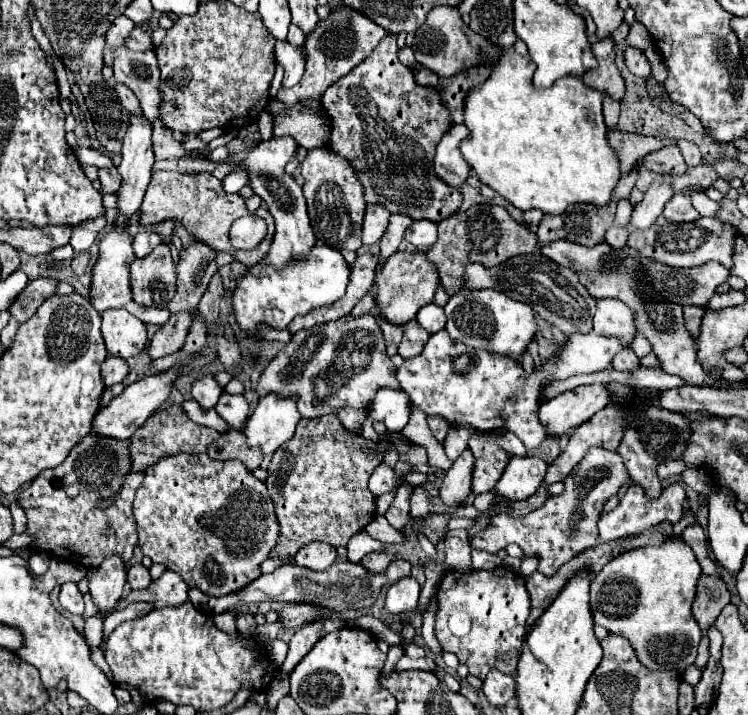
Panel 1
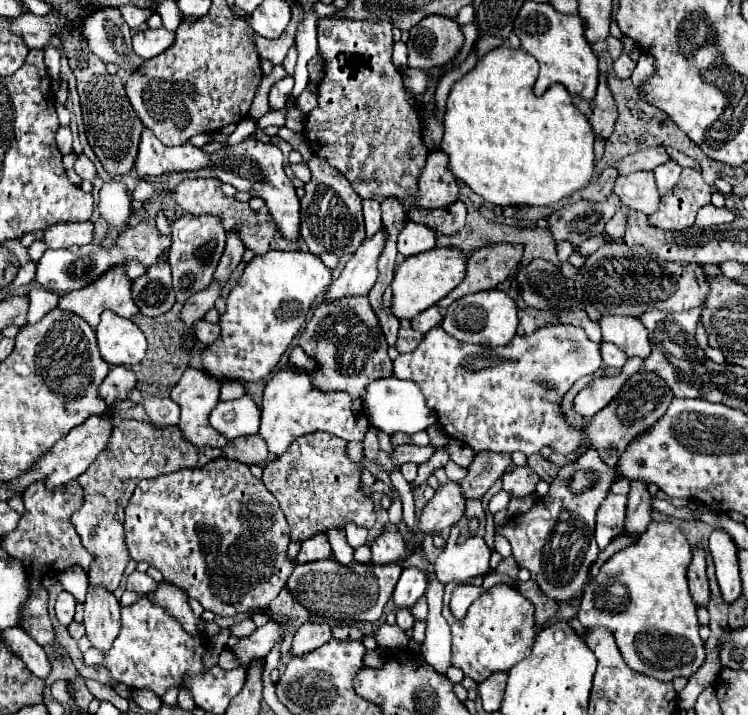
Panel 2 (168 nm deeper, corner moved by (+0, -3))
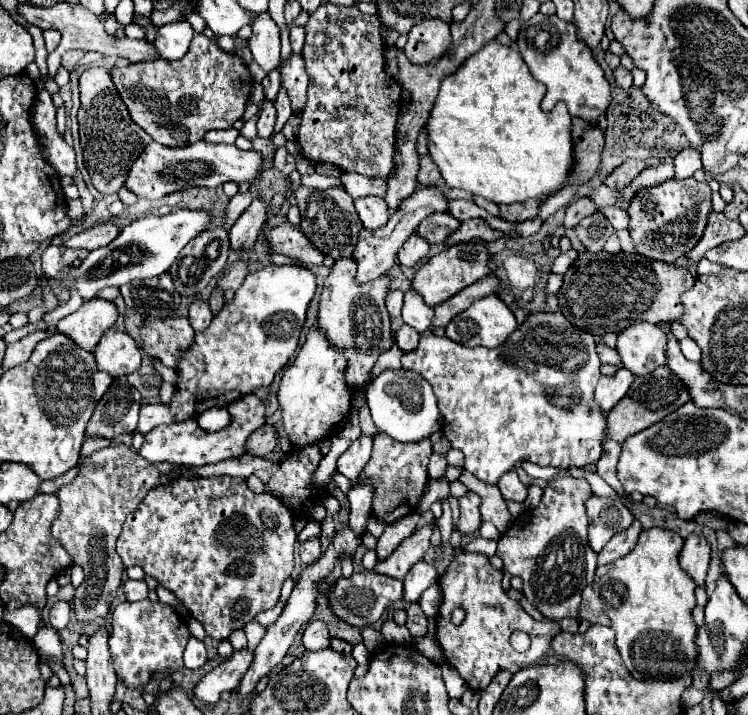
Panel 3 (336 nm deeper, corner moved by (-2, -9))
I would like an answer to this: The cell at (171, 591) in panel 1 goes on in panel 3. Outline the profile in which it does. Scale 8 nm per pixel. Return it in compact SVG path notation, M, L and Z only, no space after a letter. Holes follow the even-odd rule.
M190 638L186 650L184 650L184 668L188 670L196 670L200 666L204 666L206 662L206 648L204 648L204 642L196 640L196 638Z

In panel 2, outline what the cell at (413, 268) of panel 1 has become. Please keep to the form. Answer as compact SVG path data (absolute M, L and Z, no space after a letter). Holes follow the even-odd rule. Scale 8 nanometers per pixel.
M432 248L418 256L404 258L404 262L396 268L394 280L390 284L394 292L392 306L390 306L392 314L398 320L404 320L404 318L410 320L422 310L438 304L438 300L444 298L464 278L464 260L466 256L454 248Z

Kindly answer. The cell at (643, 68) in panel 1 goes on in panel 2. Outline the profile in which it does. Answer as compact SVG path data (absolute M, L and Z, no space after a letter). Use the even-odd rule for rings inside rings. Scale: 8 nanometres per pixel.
M622 54L618 60L614 60L614 72L618 78L630 78L634 66L636 62L628 54Z

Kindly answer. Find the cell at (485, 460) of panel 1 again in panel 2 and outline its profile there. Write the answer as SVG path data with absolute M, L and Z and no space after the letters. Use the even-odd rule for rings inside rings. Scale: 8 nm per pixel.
M478 452L468 466L466 478L460 482L466 498L482 498L492 484L510 466L510 454L502 452Z

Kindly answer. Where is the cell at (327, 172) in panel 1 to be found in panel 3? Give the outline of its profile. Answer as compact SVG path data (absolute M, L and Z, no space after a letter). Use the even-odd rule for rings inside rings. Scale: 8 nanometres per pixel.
M300 186L296 190L296 202L300 204L300 216L302 216L302 232L312 240L312 244L324 252L326 256L332 256L334 260L340 256L350 256L358 242L358 232L362 230L360 218L354 210L354 200L344 188L328 188L328 190L312 190Z

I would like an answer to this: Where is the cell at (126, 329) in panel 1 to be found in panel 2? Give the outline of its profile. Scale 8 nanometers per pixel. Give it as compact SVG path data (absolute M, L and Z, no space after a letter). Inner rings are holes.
M110 310L102 314L96 326L96 338L102 358L110 366L134 366L144 358L146 336L132 322Z

